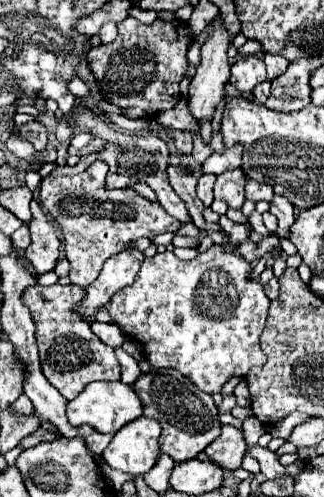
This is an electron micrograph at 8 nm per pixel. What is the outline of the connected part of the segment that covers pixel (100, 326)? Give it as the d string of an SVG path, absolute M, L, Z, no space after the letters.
M94 320L90 326L92 326L92 332L94 332L104 344L108 344L110 348L122 346L122 342L124 342L124 334L122 334L122 330L120 330L118 326L114 326L114 324L106 324L106 322L98 322L98 320Z

